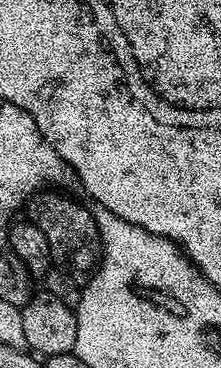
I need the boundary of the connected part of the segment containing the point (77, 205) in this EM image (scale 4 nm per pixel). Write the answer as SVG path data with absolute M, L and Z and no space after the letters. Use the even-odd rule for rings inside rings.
M37 192L32 195L27 203L27 221L32 222L38 228L42 228L42 236L50 244L50 252L53 259L63 269L73 275L88 276L95 271L101 256L100 233L96 227L96 219L93 211L87 210L80 202L67 198L64 194L52 194L56 192Z

